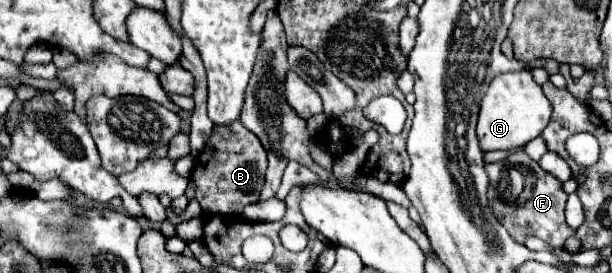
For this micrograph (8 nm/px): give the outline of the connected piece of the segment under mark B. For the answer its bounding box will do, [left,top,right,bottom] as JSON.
[190,121,268,215]

